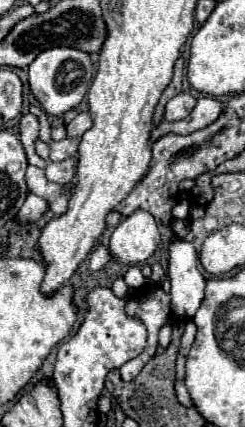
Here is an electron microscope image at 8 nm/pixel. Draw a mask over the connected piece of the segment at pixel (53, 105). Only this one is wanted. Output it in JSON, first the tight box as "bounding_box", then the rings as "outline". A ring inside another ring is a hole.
{"bounding_box":[29,48,93,116],"outline":[[[49,48],[41,52],[31,64],[29,64],[29,86],[33,96],[41,102],[47,114],[61,116],[67,110],[75,108],[83,96],[87,94],[93,80],[93,64],[89,60],[87,52],[75,50],[75,48]]]}

